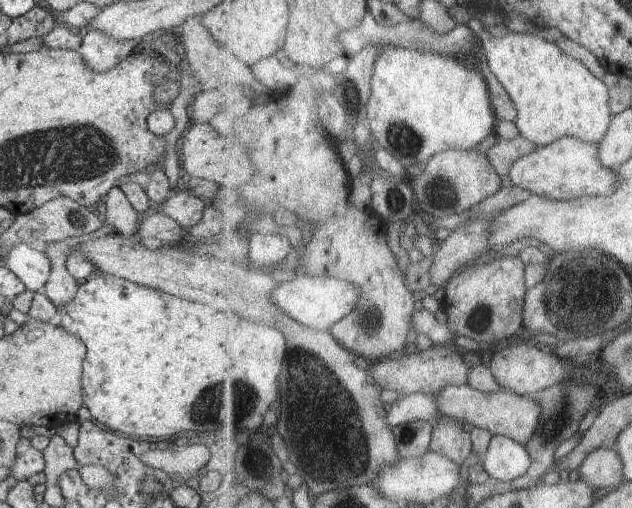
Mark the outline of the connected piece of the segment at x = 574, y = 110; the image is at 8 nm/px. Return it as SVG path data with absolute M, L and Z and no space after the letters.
M509 30L507 35L501 37L486 31L483 43L490 69L501 79L519 107L521 115L518 123L523 136L544 147L567 136L579 137L591 143L602 143L609 135L615 117L611 105L612 88L603 79L599 79L585 63L565 53L556 41L544 39L537 33L531 35L529 32Z

